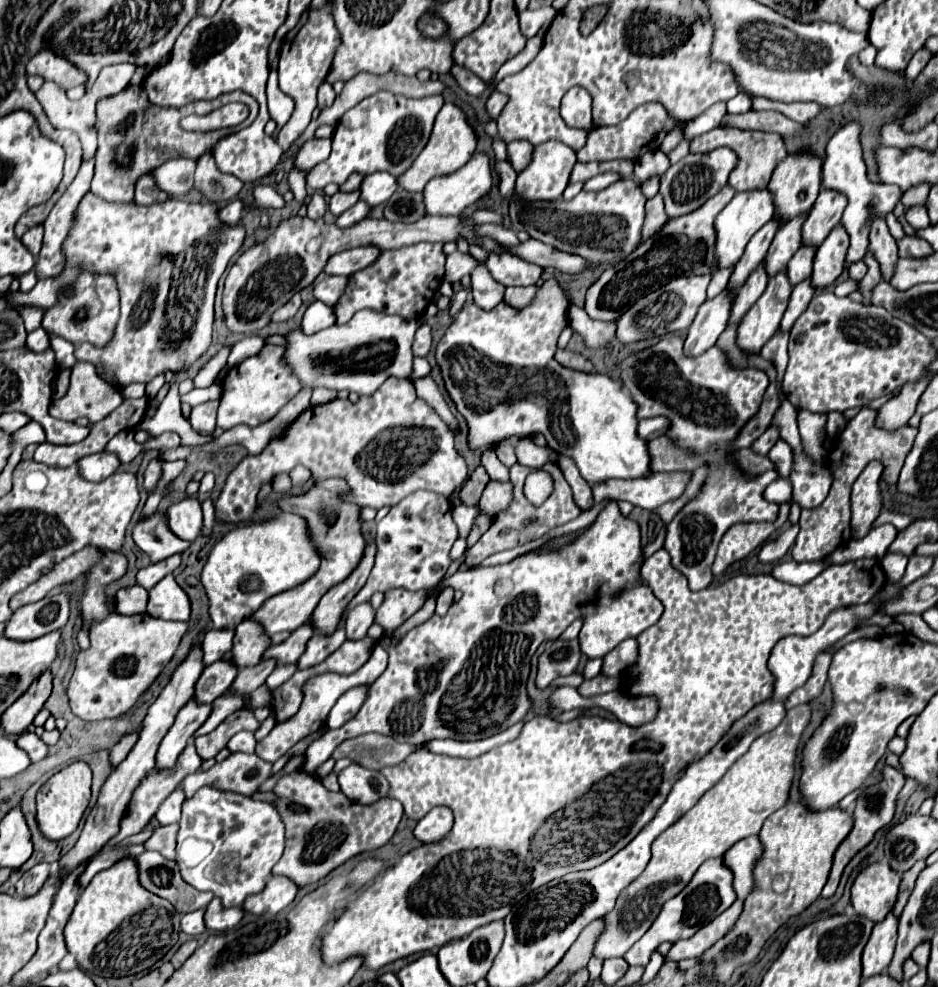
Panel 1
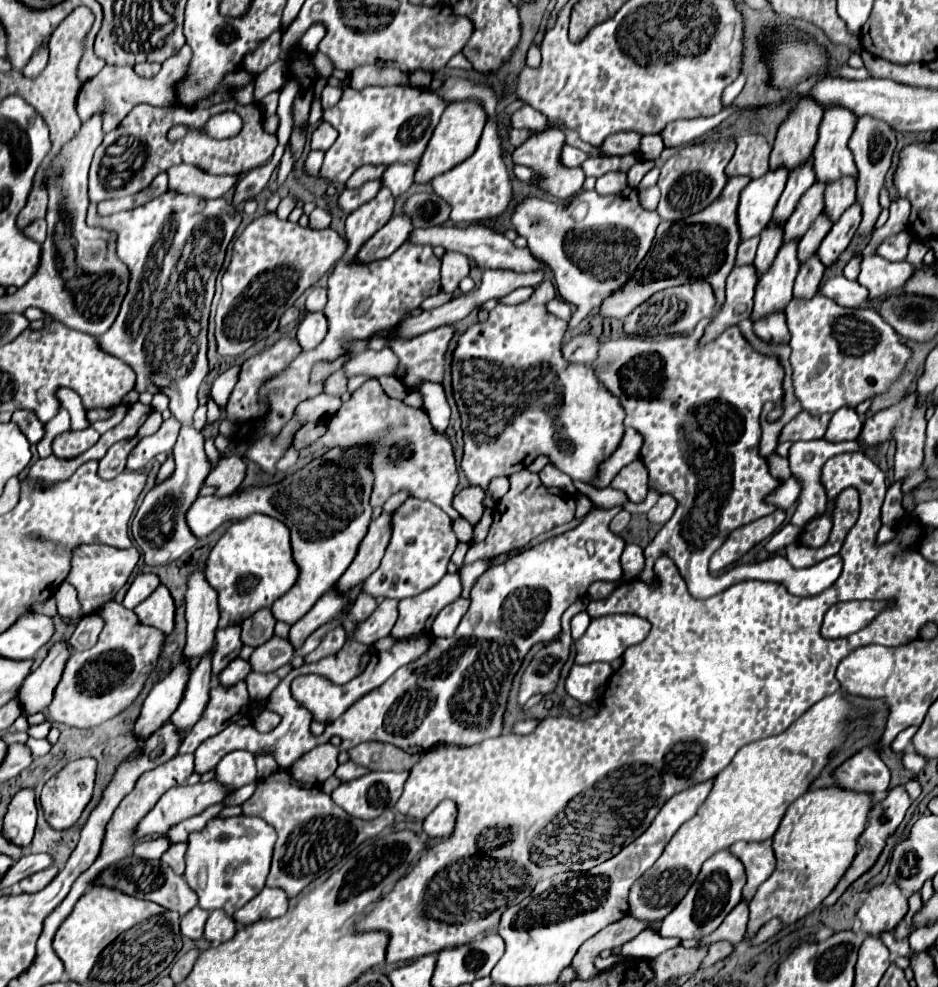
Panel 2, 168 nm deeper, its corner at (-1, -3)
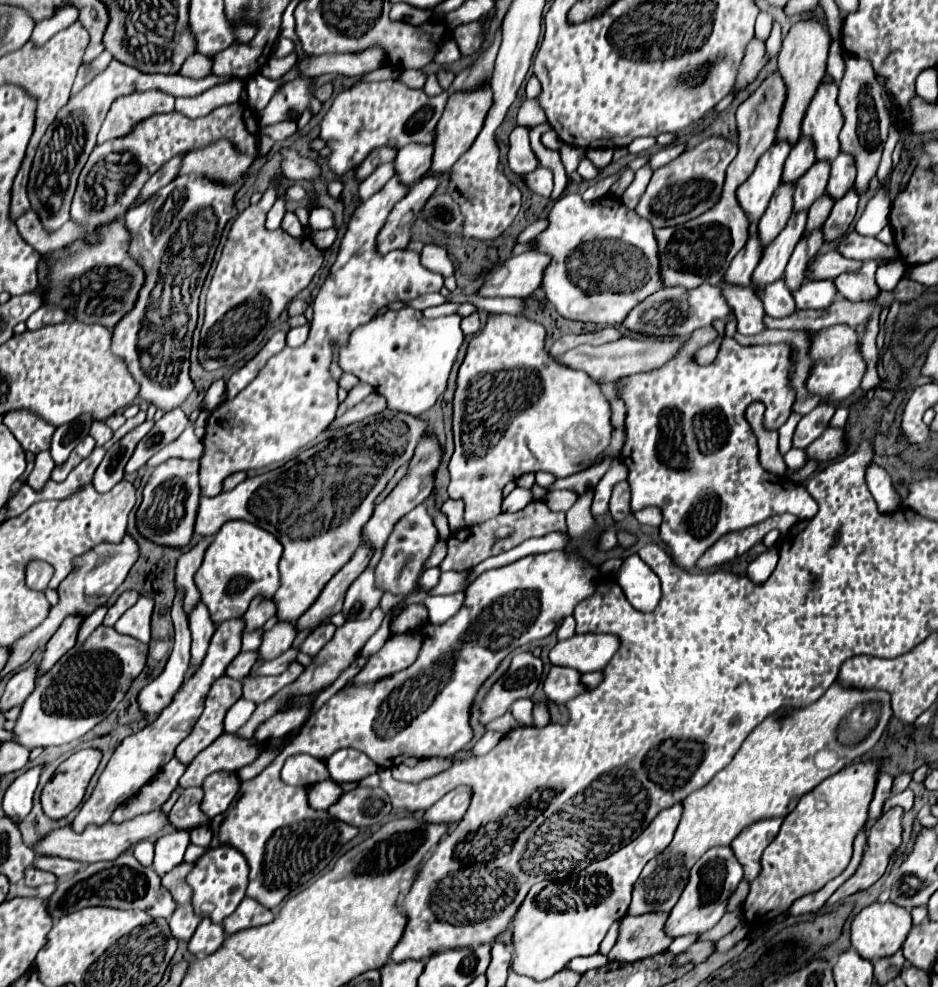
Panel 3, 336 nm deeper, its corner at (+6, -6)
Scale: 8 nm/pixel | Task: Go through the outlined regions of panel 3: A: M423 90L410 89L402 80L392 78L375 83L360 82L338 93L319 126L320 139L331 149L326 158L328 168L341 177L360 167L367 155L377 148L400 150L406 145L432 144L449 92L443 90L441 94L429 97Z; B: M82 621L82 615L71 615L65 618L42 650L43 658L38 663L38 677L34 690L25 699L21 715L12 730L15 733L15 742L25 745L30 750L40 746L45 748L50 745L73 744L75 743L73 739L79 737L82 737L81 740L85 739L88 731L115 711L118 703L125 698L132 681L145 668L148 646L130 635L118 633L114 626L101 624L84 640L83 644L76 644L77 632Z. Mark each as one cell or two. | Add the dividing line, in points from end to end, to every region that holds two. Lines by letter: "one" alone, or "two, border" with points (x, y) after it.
A: one
B: two, border (76, 644), (57, 662), (38, 677)

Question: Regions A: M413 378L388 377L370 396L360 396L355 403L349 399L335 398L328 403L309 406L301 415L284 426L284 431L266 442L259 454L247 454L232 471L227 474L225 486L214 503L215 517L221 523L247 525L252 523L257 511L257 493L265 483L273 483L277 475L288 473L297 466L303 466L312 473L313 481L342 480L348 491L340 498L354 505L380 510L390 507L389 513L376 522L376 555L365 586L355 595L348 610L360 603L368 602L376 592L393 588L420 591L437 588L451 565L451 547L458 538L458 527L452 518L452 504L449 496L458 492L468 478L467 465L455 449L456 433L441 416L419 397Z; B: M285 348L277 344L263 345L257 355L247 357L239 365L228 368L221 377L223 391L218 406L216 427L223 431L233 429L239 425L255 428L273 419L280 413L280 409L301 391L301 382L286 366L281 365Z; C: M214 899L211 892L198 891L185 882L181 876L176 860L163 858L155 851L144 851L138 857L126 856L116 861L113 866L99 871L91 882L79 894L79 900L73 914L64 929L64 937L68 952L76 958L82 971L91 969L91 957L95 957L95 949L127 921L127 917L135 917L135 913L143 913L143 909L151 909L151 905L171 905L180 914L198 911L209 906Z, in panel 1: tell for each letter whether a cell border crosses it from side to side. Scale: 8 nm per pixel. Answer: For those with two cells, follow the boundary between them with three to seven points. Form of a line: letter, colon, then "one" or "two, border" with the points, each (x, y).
A: two, border (448, 498), (438, 492), (418, 489), (390, 507)
B: one
C: two, border (136, 857), (139, 881), (150, 892), (155, 892), (167, 900)

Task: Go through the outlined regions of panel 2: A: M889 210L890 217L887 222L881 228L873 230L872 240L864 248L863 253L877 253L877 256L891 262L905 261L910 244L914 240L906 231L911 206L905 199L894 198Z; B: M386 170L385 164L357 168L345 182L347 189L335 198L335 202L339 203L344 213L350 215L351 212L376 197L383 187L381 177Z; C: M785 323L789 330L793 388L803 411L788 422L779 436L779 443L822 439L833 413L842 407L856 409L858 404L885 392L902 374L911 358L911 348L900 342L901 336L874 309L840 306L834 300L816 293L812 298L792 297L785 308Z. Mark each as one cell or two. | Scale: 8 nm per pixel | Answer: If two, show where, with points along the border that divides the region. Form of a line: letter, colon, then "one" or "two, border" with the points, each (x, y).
A: two, border (905, 231), (902, 230), (886, 236), (874, 248), (876, 252)
B: two, border (380, 179), (375, 178), (365, 181), (357, 187), (347, 189)
C: two, border (803, 410), (805, 409), (816, 415), (827, 413), (831, 415)

